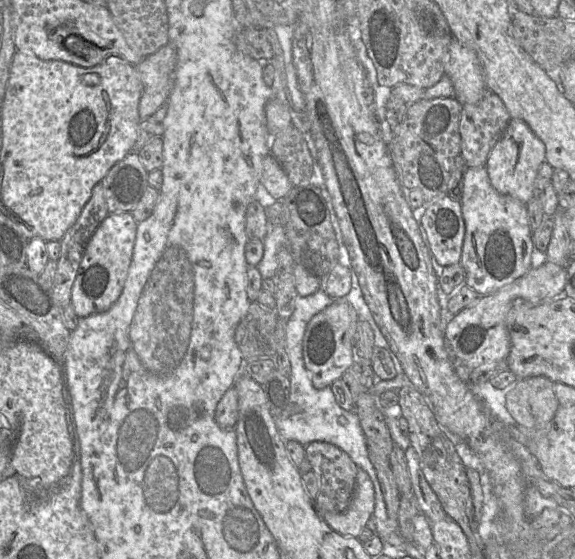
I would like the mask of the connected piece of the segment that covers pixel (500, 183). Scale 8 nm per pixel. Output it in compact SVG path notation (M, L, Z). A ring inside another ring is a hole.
M511 119L486 162L492 186L499 193L527 204L536 195L534 184L539 168L545 160L545 154L545 144L530 127L523 120Z

